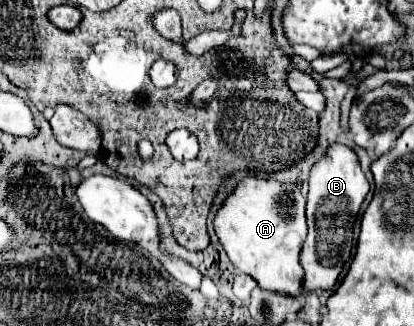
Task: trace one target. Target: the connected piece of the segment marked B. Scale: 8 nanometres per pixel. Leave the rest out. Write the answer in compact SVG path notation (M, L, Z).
M345 145L329 147L327 155L317 161L309 175L307 191L307 239L301 249L301 265L305 269L305 291L333 289L343 265L351 257L353 223L359 207L369 191L369 183L359 167L357 155Z

